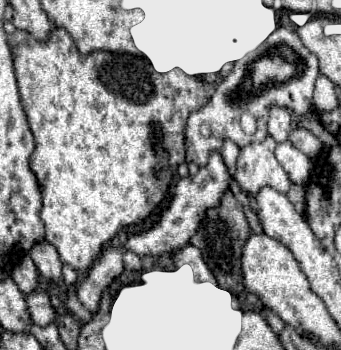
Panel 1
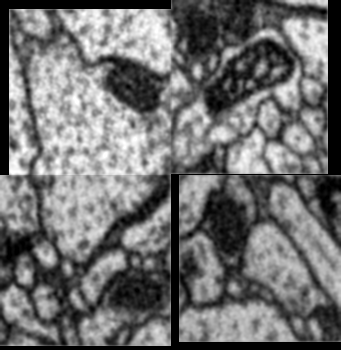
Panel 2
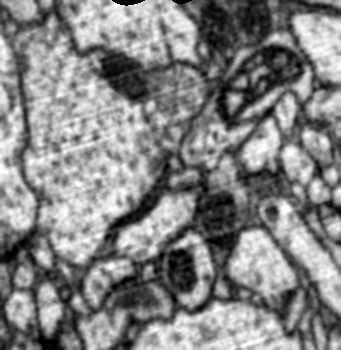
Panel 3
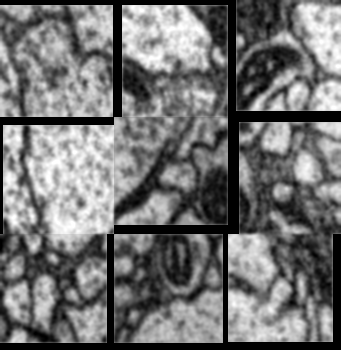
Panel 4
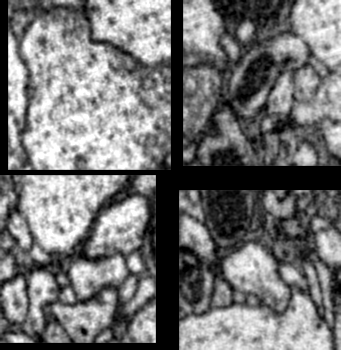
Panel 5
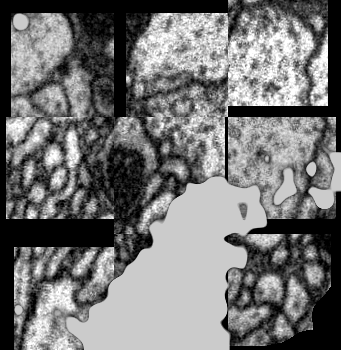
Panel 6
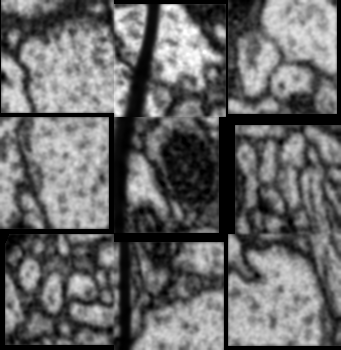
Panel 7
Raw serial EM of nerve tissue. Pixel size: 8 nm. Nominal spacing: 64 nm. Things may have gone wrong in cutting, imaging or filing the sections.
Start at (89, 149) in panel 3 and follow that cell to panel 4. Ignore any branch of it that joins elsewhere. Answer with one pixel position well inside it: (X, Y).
(101, 139)

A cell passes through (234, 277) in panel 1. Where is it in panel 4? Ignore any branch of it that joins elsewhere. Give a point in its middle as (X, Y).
(223, 191)

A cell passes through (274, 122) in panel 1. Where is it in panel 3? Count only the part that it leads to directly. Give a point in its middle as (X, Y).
(286, 111)

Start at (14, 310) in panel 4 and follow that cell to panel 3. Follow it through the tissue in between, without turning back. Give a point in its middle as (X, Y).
(20, 308)

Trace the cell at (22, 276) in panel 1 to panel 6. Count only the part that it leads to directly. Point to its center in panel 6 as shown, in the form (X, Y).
(313, 273)

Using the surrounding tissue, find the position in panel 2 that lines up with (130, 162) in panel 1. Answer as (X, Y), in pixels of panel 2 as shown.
(138, 171)

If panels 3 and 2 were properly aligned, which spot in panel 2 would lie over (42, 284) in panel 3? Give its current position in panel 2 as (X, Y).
(42, 280)

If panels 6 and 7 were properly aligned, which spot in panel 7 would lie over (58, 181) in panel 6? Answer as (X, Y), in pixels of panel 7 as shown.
(279, 203)

